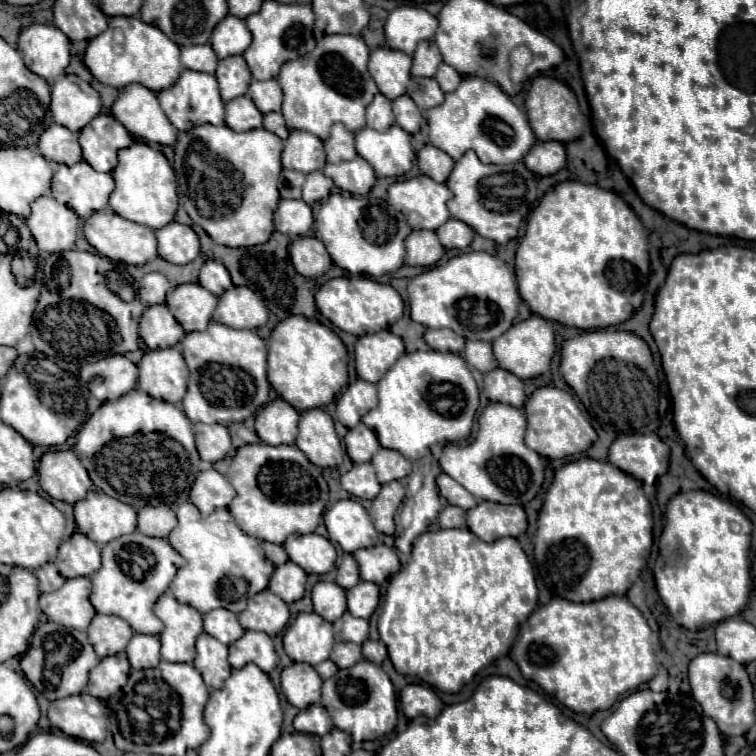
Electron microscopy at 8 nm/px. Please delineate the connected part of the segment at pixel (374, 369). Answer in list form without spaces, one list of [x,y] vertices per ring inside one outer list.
[[[388,330],[360,336],[356,342],[356,372],[366,382],[378,382],[404,354],[404,342]]]

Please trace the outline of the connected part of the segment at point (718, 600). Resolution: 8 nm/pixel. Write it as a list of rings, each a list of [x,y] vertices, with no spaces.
[[[704,490],[680,492],[674,498],[670,498],[666,508],[666,526],[658,542],[660,556],[656,558],[654,580],[664,606],[680,626],[684,626],[686,630],[702,630],[710,624],[722,622],[724,618],[740,616],[740,612],[748,604],[752,582],[748,562],[750,534],[750,520],[742,514],[738,506],[730,504],[728,500],[722,500]]]

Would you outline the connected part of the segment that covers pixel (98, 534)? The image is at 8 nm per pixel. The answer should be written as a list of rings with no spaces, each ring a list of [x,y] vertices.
[[[90,490],[86,498],[76,502],[74,518],[78,530],[100,546],[136,532],[136,510],[116,498],[108,498],[102,490]]]

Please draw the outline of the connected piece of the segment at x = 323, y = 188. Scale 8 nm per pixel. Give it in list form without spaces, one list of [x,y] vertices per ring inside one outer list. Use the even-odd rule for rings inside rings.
[[[312,172],[312,174],[306,176],[302,200],[308,202],[308,204],[314,204],[318,200],[324,200],[324,198],[330,196],[332,186],[334,186],[334,182],[328,176],[324,176],[322,172]]]

